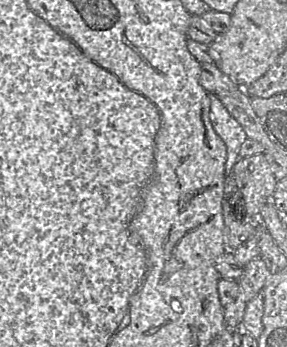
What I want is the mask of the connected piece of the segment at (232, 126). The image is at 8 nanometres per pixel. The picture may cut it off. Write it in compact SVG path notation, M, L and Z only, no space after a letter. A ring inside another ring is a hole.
M209 94L209 118L213 129L226 146L225 177L233 169L239 157L239 150L248 138L241 125L224 107L217 95Z

